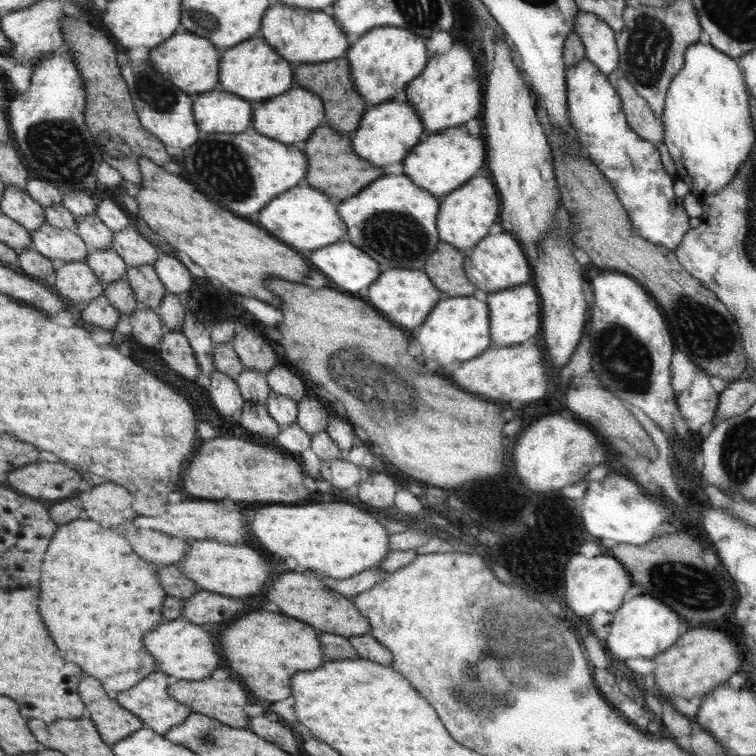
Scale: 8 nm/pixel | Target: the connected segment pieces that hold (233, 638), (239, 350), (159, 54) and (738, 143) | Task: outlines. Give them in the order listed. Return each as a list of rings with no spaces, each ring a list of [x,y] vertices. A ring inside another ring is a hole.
[[[254,610],[254,612],[248,612],[244,616],[236,618],[230,626],[226,626],[218,634],[221,656],[226,658],[226,664],[222,667],[232,669],[240,676],[241,683],[245,685],[246,689],[250,689],[256,698],[262,701],[268,700],[271,703],[278,702],[278,700],[284,700],[292,695],[292,676],[296,675],[296,672],[316,670],[327,661],[319,636],[320,632],[313,625],[306,624],[305,621],[274,614],[274,612],[266,612],[266,610]]]
[[[239,325],[230,343],[246,369],[267,373],[278,364],[278,354],[272,350],[270,342],[252,328]]]
[[[181,29],[178,34],[152,49],[148,61],[162,77],[182,89],[182,92],[197,94],[220,88],[221,52],[212,40]]]
[[[704,38],[686,48],[684,61],[680,74],[668,87],[661,120],[665,127],[664,142],[676,166],[675,175],[688,185],[690,194],[702,198],[721,191],[733,182],[738,170],[752,154],[755,130],[750,115],[748,86],[742,80],[736,59],[726,56],[726,53],[714,48],[714,45]]]

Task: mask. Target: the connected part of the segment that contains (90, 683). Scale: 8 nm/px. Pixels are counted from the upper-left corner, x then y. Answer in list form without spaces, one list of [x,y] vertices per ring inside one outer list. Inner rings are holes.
[[[86,675],[80,682],[79,691],[88,718],[97,725],[106,744],[113,745],[128,739],[133,732],[145,726],[136,713],[130,712],[112,694],[106,692],[104,684],[97,678]]]

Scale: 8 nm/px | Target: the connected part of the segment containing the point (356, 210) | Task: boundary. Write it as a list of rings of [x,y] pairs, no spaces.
[[[404,173],[385,174],[357,195],[337,204],[338,213],[348,227],[346,238],[354,240],[358,248],[366,248],[374,260],[382,260],[382,271],[386,268],[424,270],[429,256],[441,242],[437,224],[440,198],[420,189]]]

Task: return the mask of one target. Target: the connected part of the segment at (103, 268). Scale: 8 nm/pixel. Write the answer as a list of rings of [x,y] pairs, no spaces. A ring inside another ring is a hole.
[[[112,248],[108,250],[93,249],[84,261],[100,277],[104,286],[116,283],[117,280],[126,278],[128,274],[125,259]]]

